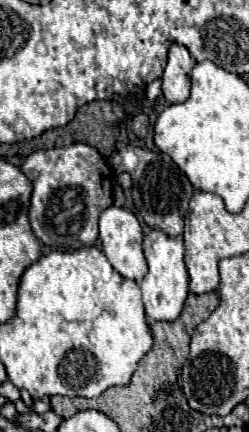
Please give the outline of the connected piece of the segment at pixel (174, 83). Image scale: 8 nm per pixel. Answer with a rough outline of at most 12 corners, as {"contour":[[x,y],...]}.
{"contour":[[174,43],[162,75],[168,103],[190,95],[190,71],[196,61]]}

